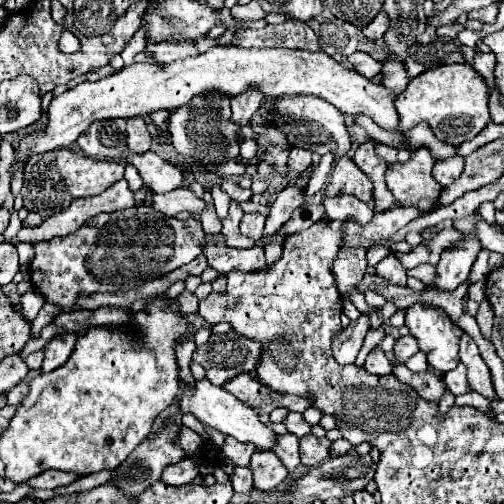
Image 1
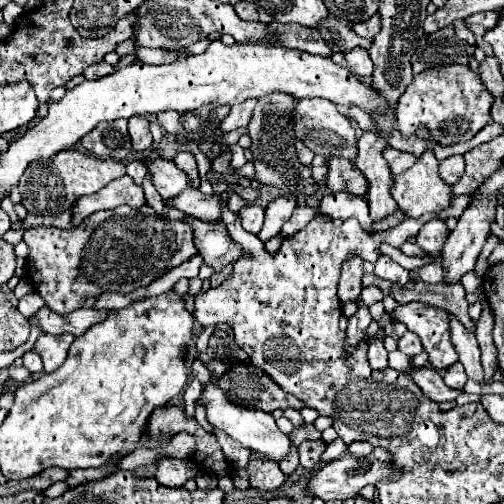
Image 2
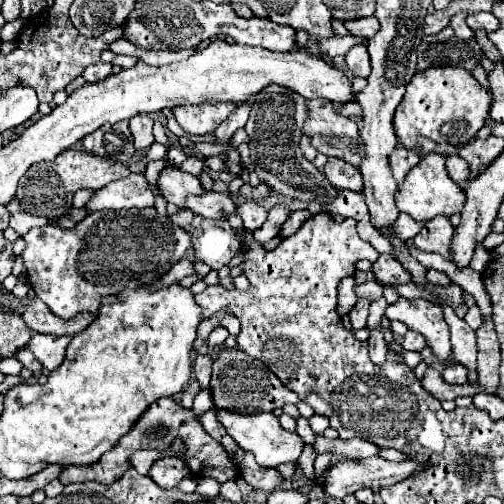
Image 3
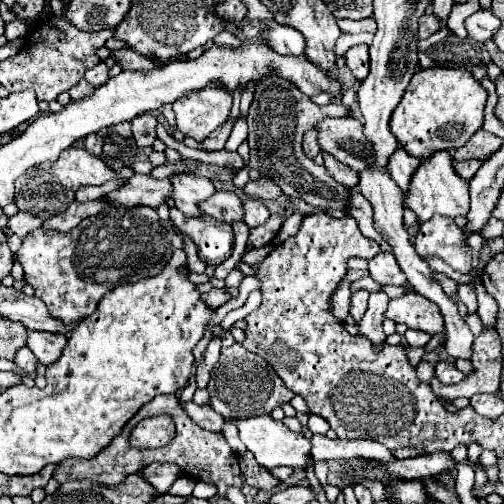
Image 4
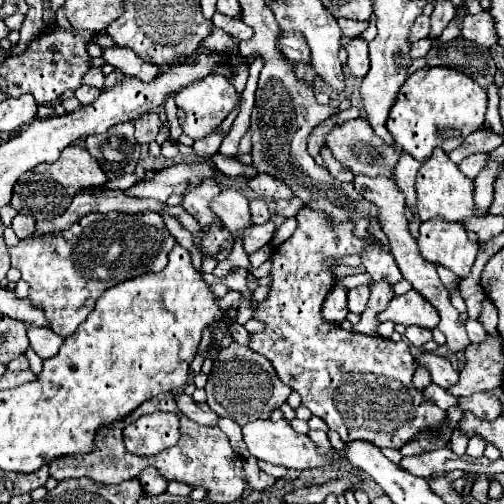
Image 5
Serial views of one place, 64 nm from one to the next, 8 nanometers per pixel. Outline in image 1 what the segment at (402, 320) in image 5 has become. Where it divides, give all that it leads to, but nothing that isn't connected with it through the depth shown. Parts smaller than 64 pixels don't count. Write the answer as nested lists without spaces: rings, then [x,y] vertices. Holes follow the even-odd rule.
[[[412,304],[406,314],[406,326],[418,340],[420,350],[428,356],[430,368],[446,374],[460,364],[458,342],[462,338],[462,330],[442,308]]]

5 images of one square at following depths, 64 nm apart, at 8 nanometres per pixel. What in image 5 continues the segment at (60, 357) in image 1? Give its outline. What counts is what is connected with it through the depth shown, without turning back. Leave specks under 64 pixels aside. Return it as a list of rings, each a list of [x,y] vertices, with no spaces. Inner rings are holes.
[[[28,328],[28,340],[30,340],[30,348],[42,360],[48,360],[48,358],[56,356],[60,346],[62,346],[62,342],[64,342],[50,328]]]

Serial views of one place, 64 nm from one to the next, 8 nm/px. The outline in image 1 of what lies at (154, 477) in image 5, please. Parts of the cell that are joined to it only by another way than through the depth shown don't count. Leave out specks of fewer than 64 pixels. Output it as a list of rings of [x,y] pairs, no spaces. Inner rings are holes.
[[[180,460],[180,464],[174,464],[172,468],[164,470],[162,480],[166,484],[174,484],[174,486],[182,486],[192,482],[198,476],[198,464],[194,460]]]

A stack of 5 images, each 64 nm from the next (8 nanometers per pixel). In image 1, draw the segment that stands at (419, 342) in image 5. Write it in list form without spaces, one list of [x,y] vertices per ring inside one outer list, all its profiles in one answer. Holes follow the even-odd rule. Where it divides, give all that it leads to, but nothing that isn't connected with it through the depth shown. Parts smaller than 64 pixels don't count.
[[[410,334],[398,338],[396,344],[394,344],[394,360],[396,360],[396,364],[404,364],[416,352],[418,352],[418,344],[416,344],[416,338],[410,336]]]

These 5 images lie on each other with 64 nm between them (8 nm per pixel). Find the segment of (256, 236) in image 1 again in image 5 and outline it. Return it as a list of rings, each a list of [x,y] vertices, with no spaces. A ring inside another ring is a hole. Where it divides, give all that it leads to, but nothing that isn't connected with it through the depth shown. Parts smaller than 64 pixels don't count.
[[[254,198],[250,200],[250,214],[252,214],[252,224],[264,224],[270,220],[270,212],[264,200]]]

